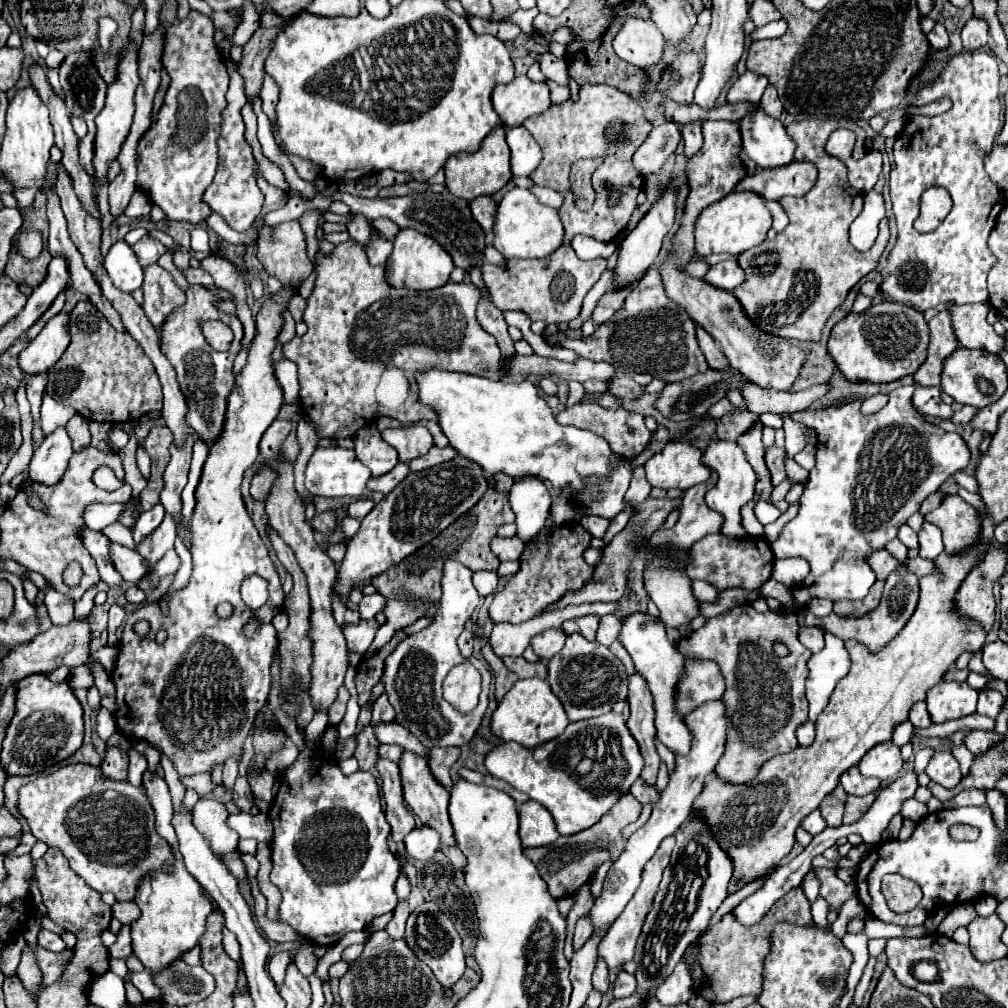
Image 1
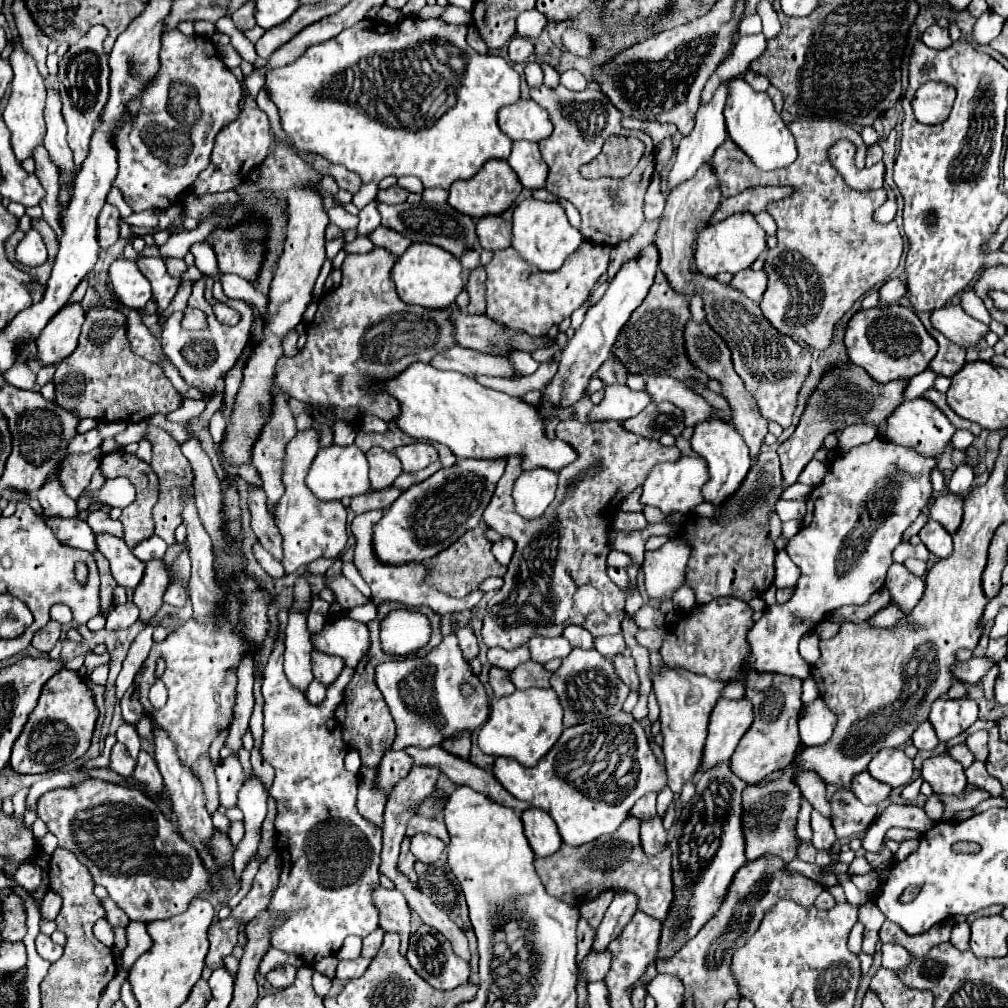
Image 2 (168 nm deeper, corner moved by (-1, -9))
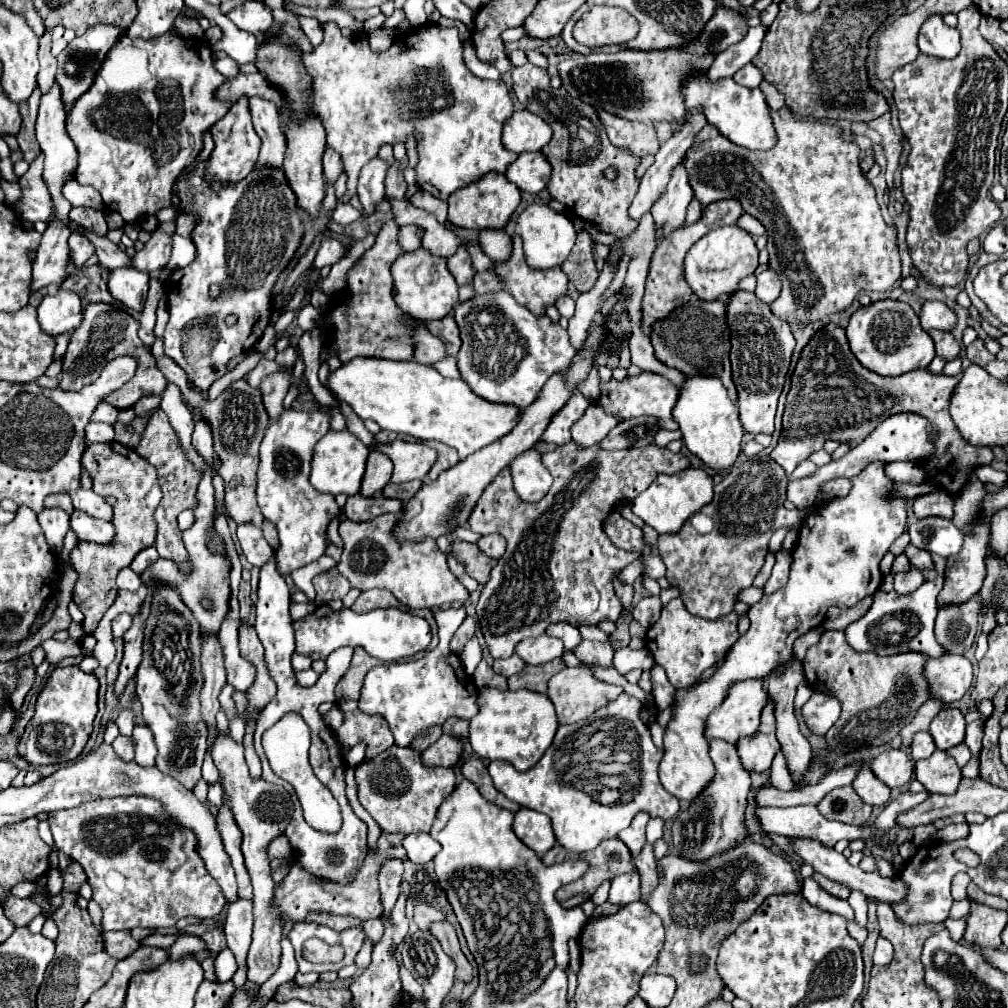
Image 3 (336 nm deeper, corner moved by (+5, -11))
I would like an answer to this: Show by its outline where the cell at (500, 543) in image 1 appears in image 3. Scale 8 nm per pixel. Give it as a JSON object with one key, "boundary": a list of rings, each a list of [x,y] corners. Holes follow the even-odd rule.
{"boundary":[[[488,534],[488,536],[482,536],[482,538],[478,540],[478,548],[480,548],[484,554],[488,554],[490,558],[500,560],[502,554],[504,554],[506,542],[504,542],[504,538],[502,538],[500,534]]]}

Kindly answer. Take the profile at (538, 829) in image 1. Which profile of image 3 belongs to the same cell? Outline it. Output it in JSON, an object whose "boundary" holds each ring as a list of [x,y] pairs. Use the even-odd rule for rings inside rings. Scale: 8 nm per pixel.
{"boundary":[[[530,808],[518,810],[514,816],[512,828],[518,834],[518,838],[538,856],[546,854],[556,844],[556,838],[550,826],[550,818],[536,810],[530,810]]]}

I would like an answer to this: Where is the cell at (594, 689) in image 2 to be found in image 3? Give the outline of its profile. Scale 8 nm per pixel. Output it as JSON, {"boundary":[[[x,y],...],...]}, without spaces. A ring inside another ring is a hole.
{"boundary":[[[576,666],[576,668],[564,668],[548,682],[548,698],[556,706],[558,724],[574,724],[584,718],[590,718],[596,710],[606,706],[608,702],[616,700],[622,694],[622,686],[610,686],[602,680],[598,680],[588,666]]]}

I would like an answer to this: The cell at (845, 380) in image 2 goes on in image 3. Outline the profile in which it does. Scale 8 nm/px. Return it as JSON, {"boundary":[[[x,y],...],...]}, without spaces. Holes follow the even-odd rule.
{"boundary":[[[828,324],[802,350],[802,358],[792,374],[792,386],[782,420],[782,436],[770,456],[786,470],[786,474],[792,474],[794,468],[814,450],[822,450],[822,444],[828,438],[856,446],[856,442],[862,442],[888,416],[898,412],[916,412],[938,428],[936,462],[946,468],[946,472],[928,472],[928,480],[948,492],[960,492],[968,480],[968,474],[976,466],[992,462],[992,452],[986,446],[982,448],[964,442],[962,434],[952,424],[948,414],[948,398],[952,396],[958,380],[960,374],[948,378],[944,374],[928,374],[928,370],[912,370],[890,378],[872,374],[870,370],[864,370],[864,366],[860,366],[856,356],[850,352],[844,330]]]}

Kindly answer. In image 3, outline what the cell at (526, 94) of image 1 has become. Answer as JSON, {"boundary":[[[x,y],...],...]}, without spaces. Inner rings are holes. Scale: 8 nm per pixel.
{"boundary":[[[518,110],[504,122],[502,144],[512,152],[540,150],[552,138],[552,128],[530,110]]]}

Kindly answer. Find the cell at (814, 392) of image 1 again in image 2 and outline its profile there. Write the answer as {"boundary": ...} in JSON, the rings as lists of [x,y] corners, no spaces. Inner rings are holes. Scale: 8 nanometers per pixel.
{"boundary":[[[694,294],[694,296],[690,298],[690,312],[692,312],[692,318],[694,318],[696,322],[702,322],[702,320],[706,318],[706,314],[704,314],[704,304],[702,304],[702,296],[700,296],[700,294]]]}

